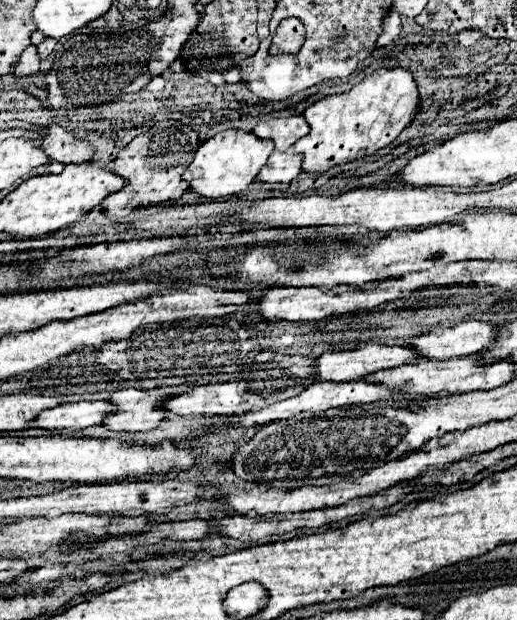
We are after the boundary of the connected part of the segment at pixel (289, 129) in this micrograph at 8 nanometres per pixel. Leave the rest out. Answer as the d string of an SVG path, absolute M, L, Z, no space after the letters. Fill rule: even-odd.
M291 116L291 118L273 118L267 122L259 122L253 128L253 134L261 140L273 140L275 150L285 152L291 148L299 138L303 138L309 132L309 124L303 116Z

